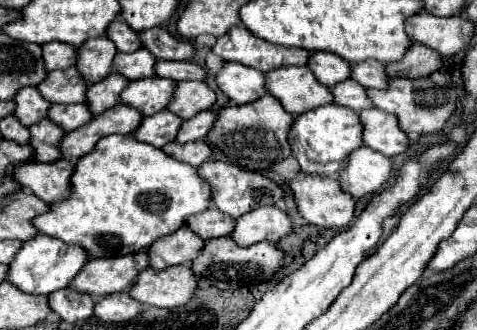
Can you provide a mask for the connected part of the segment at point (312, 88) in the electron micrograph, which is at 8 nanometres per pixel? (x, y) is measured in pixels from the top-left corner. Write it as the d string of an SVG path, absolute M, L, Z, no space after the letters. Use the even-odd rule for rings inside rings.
M307 67L273 69L267 73L267 93L273 95L291 115L331 103L329 87L321 85Z

